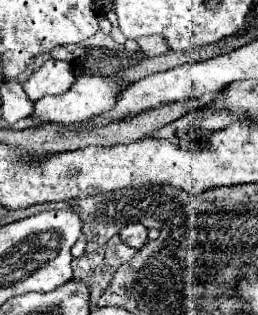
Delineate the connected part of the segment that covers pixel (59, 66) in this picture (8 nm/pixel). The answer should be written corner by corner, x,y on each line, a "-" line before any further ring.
50,58
24,82
24,90
28,98
40,100
42,96
48,94
66,92
72,84
74,84
74,72
70,62

